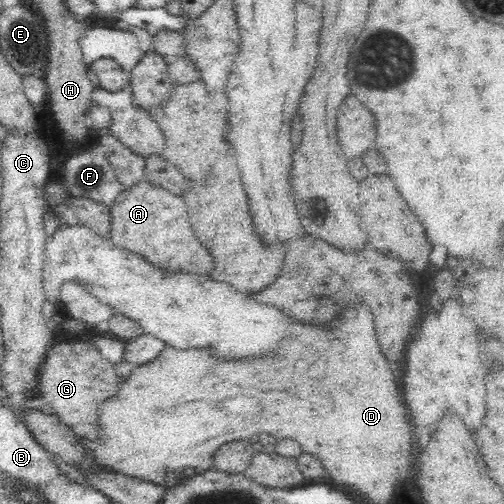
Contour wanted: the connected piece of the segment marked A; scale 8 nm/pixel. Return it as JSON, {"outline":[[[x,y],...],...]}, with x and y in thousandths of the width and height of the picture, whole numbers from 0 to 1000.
{"outline":[[[286,357],[242,379],[218,411],[214,472],[226,490],[262,496],[286,508],[298,524],[337,536],[417,544],[423,512],[385,464],[373,417],[363,389],[337,385],[337,379]]]}

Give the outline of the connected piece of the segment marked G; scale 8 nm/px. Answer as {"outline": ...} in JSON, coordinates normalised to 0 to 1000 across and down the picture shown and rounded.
{"outline":[[[175,671],[105,683],[73,746],[73,794],[103,808],[105,823],[147,853],[151,865],[194,869],[194,813],[202,798],[234,778],[240,758],[226,724],[208,714]]]}

